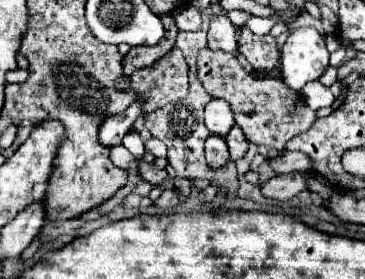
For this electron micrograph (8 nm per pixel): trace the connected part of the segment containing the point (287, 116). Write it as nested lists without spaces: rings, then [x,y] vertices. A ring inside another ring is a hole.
[[[206,47],[198,53],[196,65],[198,65],[198,79],[202,81],[204,89],[214,99],[224,99],[230,103],[236,125],[254,145],[266,145],[270,149],[276,149],[278,153],[284,153],[286,141],[290,141],[294,135],[302,133],[304,129],[310,129],[310,125],[314,125],[314,121],[318,119],[316,113],[304,103],[302,95],[290,91],[278,79],[252,77],[242,69],[238,61],[232,61],[230,53],[212,51]]]

